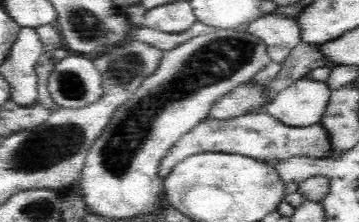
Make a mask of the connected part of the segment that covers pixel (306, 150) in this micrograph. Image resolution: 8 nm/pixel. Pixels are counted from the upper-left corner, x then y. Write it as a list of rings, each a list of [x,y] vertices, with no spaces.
[[[263,109],[226,119],[208,116],[202,120],[202,123],[193,127],[192,131],[180,137],[168,150],[168,153],[162,158],[160,168],[158,168],[158,176],[160,176],[160,180],[166,180],[176,165],[183,163],[184,159],[200,153],[216,152],[245,155],[270,164],[272,158],[287,158],[295,155],[324,158],[330,151],[332,151],[331,145],[321,123],[300,128],[288,127],[276,121]]]

